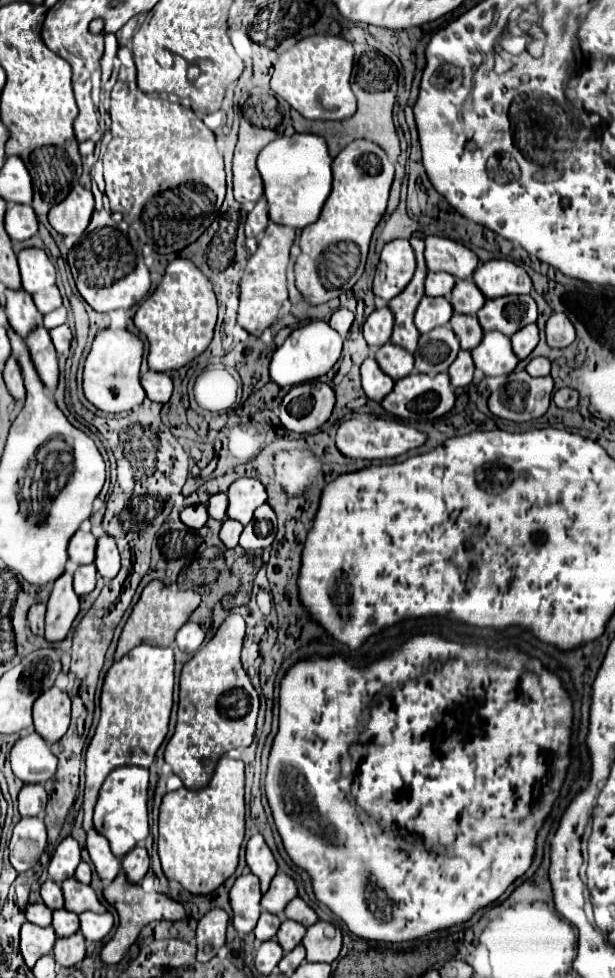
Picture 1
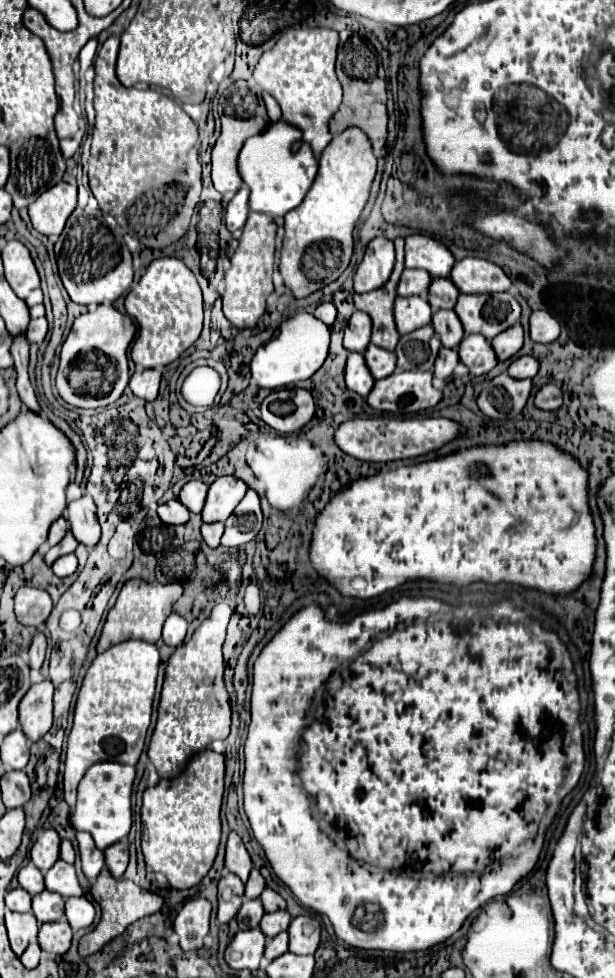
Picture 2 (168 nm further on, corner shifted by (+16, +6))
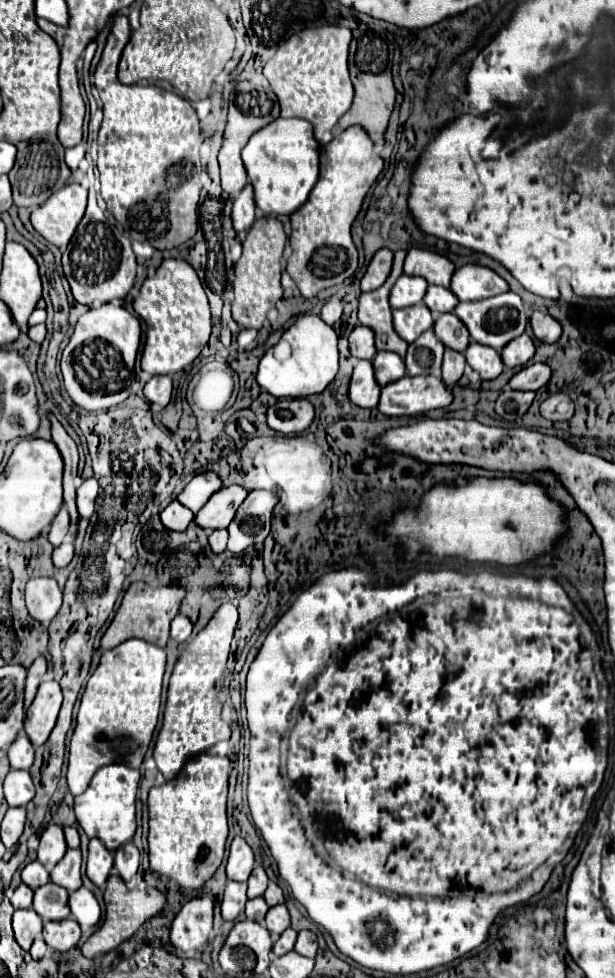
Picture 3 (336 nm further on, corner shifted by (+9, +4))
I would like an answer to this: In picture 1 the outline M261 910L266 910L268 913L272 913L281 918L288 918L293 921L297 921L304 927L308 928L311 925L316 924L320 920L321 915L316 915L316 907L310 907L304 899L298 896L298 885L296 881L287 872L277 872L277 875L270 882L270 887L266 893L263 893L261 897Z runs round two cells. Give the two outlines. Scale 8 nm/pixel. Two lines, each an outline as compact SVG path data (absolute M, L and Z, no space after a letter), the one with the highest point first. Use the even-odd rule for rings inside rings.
M279 871L270 882L268 891L261 897L261 910L284 918L285 907L296 897L299 897L296 881L287 872Z
M296 897L292 899L291 903L288 903L284 910L284 917L293 921L297 921L304 927L308 928L311 925L316 924L320 920L321 915L316 915L316 907L310 907L304 899Z

